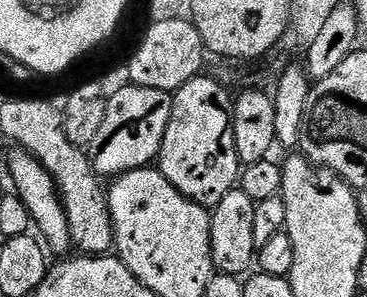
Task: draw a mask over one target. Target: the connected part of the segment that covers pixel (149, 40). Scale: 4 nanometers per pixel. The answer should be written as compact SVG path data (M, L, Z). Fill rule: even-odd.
M170 19L153 21L141 37L133 58L127 62L130 82L139 87L151 87L174 94L191 79L202 76L207 50L192 20Z

